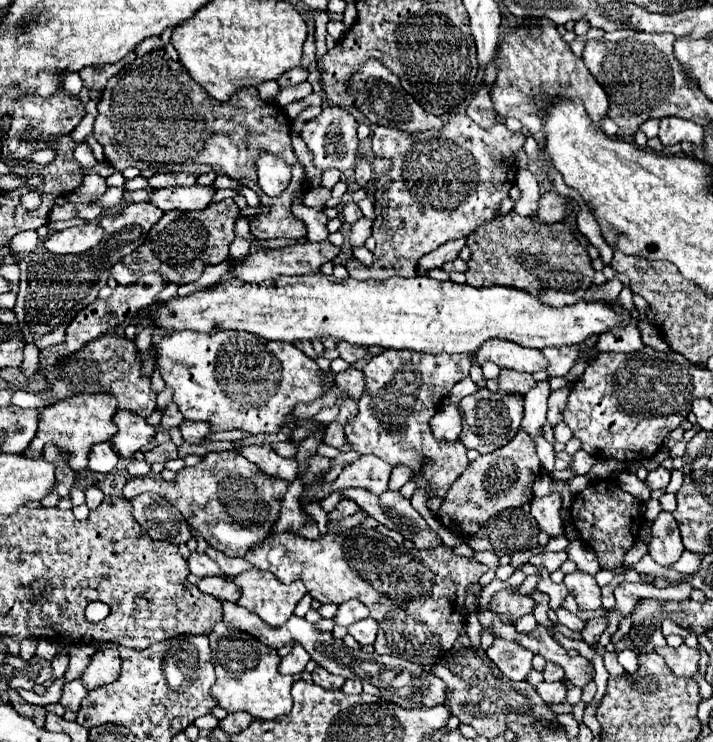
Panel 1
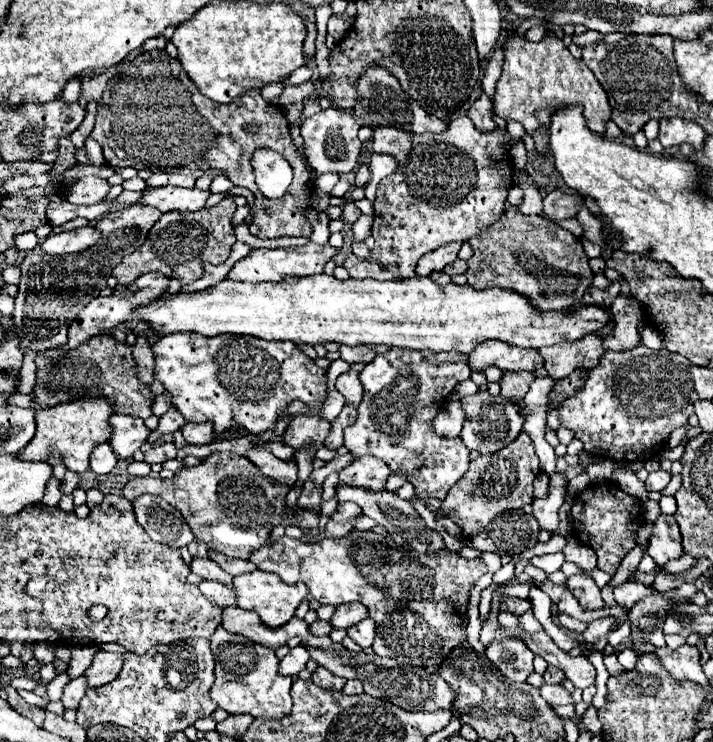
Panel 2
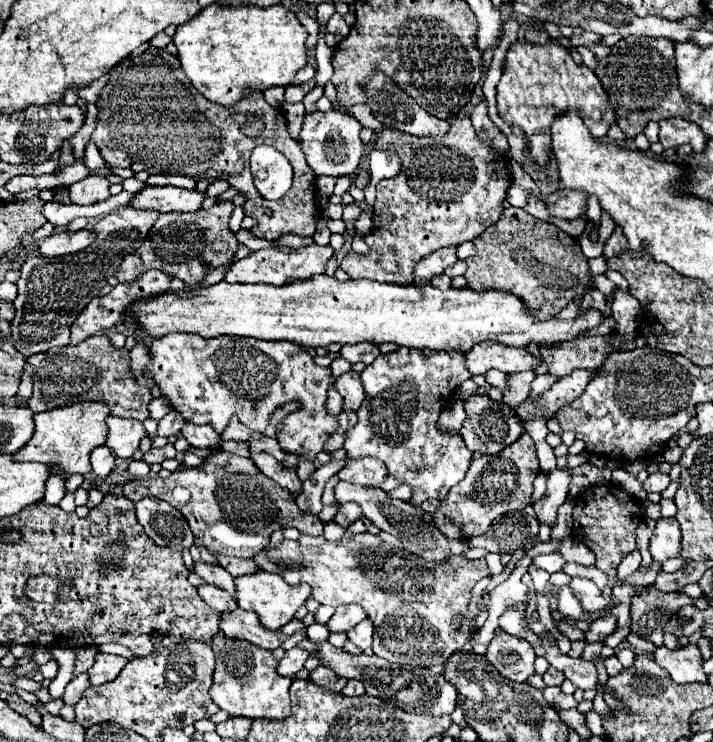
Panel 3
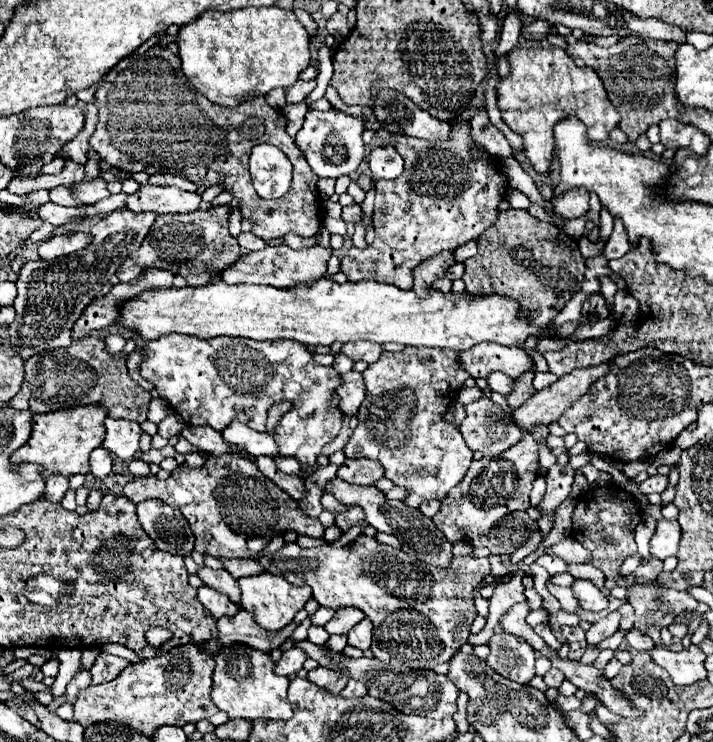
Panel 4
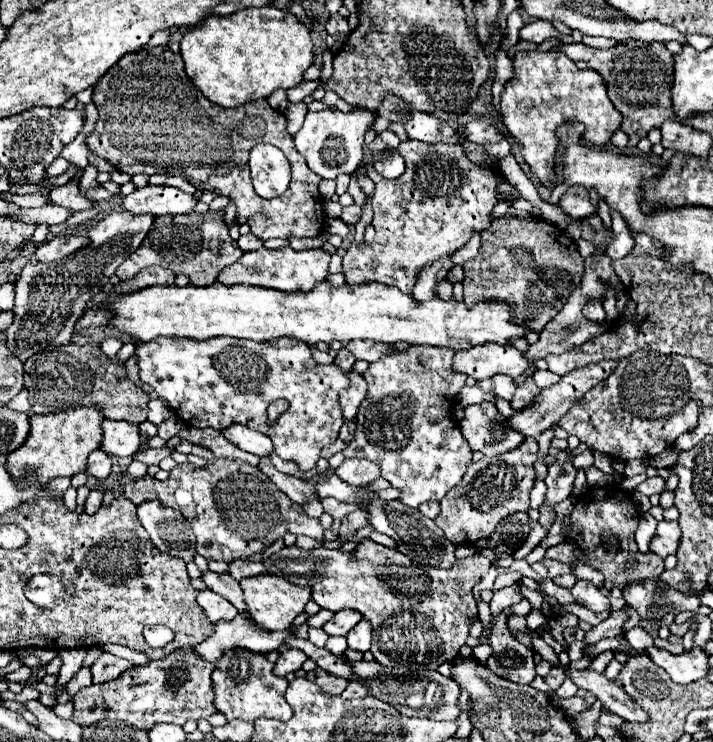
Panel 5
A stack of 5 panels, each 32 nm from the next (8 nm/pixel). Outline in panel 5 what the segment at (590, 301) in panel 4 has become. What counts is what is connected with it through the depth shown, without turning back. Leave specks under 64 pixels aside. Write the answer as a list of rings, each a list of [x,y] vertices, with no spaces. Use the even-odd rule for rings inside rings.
[[[592,300],[584,306],[584,316],[592,322],[602,322],[606,318],[606,312],[604,312],[604,306],[602,306],[602,300]]]

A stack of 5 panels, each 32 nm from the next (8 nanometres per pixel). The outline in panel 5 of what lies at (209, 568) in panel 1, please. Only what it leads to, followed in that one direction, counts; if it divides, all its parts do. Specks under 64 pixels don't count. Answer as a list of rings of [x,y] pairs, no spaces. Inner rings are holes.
[[[208,570],[208,572],[202,572],[202,576],[200,576],[200,578],[206,582],[206,586],[208,586],[210,590],[214,590],[214,592],[222,594],[224,598],[228,598],[228,600],[238,608],[238,612],[240,612],[240,614],[242,614],[242,612],[248,612],[248,610],[244,608],[242,588],[240,588],[238,580],[234,580],[228,572],[218,574],[218,572]]]

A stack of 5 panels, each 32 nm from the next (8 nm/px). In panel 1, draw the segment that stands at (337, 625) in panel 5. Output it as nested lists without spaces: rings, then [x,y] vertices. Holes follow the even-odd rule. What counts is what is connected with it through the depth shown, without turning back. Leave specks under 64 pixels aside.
[[[348,600],[338,606],[334,622],[340,626],[350,626],[350,624],[364,620],[364,618],[368,618],[368,608],[364,608],[364,604],[358,600]]]

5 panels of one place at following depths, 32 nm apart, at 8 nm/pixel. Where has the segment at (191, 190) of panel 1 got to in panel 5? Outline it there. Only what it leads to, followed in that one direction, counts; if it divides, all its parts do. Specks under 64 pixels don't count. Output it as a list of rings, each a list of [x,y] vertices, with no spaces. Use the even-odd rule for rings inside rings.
[[[144,186],[134,190],[124,198],[124,210],[132,214],[188,214],[198,204],[198,198],[194,194],[186,194],[178,188],[170,186]]]

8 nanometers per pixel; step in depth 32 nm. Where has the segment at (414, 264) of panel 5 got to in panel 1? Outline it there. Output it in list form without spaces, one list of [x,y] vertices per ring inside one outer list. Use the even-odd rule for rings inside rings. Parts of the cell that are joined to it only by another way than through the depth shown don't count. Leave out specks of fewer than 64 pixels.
[[[452,114],[444,120],[440,130],[428,132],[400,132],[398,128],[374,128],[372,152],[376,158],[390,162],[390,170],[376,182],[376,220],[372,226],[372,236],[376,240],[374,266],[364,268],[358,260],[348,260],[346,270],[354,280],[386,280],[392,276],[416,276],[418,260],[436,250],[440,244],[456,238],[464,238],[474,232],[482,222],[496,216],[502,198],[508,196],[516,180],[516,152],[526,144],[524,134],[514,134],[506,124],[494,124],[490,128],[478,126],[466,114]]]

